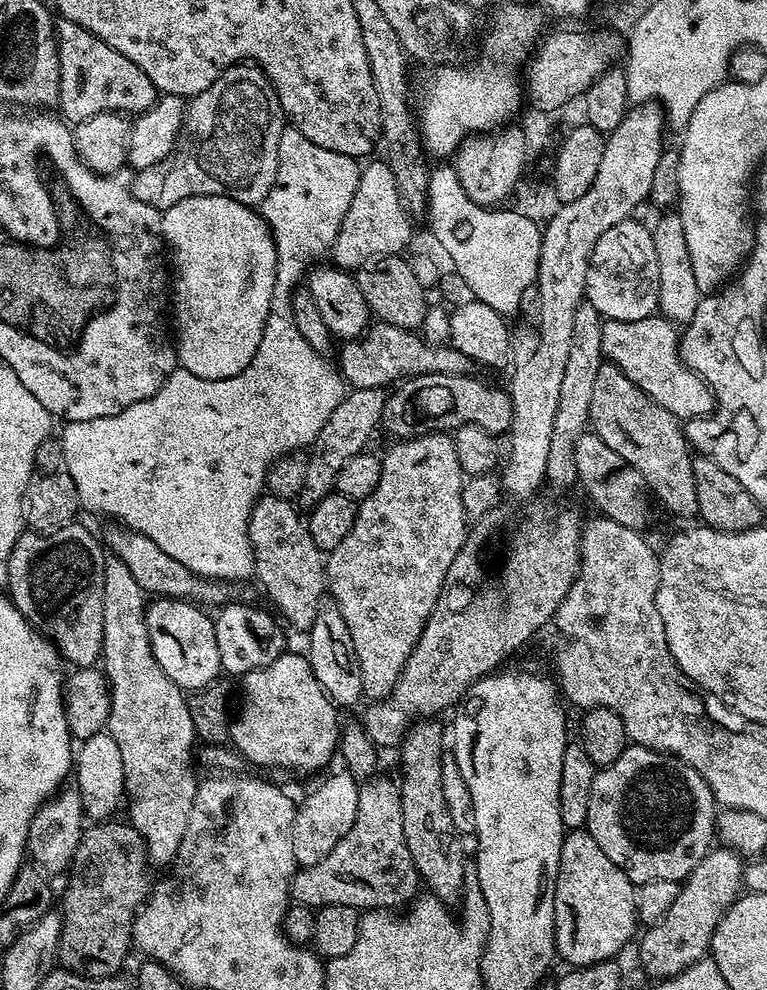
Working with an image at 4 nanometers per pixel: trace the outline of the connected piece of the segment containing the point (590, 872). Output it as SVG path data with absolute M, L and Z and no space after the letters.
M569 831L564 837L554 890L556 956L578 968L619 957L632 935L633 940L637 935L637 893L630 877L602 854L602 846L589 832Z

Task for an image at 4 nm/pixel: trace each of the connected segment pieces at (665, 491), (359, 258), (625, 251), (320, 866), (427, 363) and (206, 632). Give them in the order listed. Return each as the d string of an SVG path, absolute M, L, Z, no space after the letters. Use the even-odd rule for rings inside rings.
M601 362L590 389L588 424L598 438L628 464L633 465L645 482L647 491L676 516L698 513L698 490L694 487L693 455L684 438L681 421L654 402L617 364Z
M369 161L370 164L361 169L354 196L330 249L333 263L345 270L359 268L368 258L403 253L412 236L411 217L401 202L392 168L387 161L374 161Z
M629 218L610 226L588 255L588 269L584 283L587 303L594 306L604 320L638 322L653 315L658 305L658 274L651 231Z
M376 774L360 784L358 814L354 826L350 826L338 846L334 846L334 850L330 850L330 854L326 854L322 862L297 871L290 885L290 896L295 903L304 904L313 910L331 904L350 906L357 910L400 910L417 899L416 887L419 889L421 884L421 878L414 866L414 858L406 846L406 834L402 830L402 802L397 781L387 780L386 777Z
M379 322L373 323L356 339L343 341L339 348L338 372L352 388L384 388L391 380L422 376L425 372L466 376L474 368L474 361L454 347L430 344L415 331Z
M156 598L147 605L144 622L158 666L182 690L204 688L221 675L216 625L203 607L186 600Z

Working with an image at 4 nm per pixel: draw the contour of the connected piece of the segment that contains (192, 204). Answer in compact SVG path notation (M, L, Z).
M191 196L163 209L163 231L162 236L167 247L172 247L172 252L176 255L176 293L171 293L170 300L176 303L176 328L174 324L174 347L178 357L178 364L181 369L198 378L207 380L221 380L222 378L234 378L250 366L258 346L262 342L264 328L268 325L268 312L270 302L274 294L276 285L276 243L272 241L272 232L268 228L268 223L260 215L255 207L247 204L240 204L237 200L231 200L228 196Z

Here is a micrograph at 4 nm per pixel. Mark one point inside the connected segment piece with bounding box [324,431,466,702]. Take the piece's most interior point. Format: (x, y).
(385, 577)

